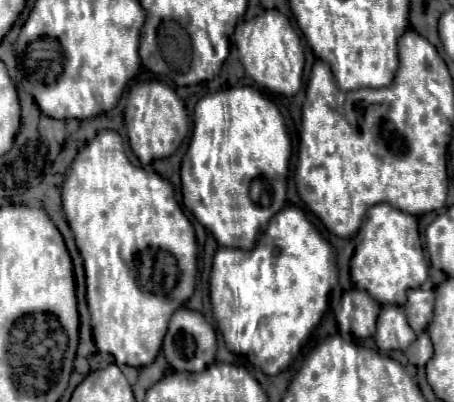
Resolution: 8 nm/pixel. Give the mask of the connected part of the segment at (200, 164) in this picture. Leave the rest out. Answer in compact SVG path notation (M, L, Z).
M234 87L206 95L196 103L192 139L180 167L184 205L208 231L212 231L219 245L252 249L258 233L264 231L270 217L278 213L286 203L290 153L292 145L282 115L278 107L258 89Z

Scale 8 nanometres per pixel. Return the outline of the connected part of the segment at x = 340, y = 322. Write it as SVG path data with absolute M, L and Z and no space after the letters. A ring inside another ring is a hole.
M354 288L343 292L335 309L332 303L332 310L342 337L346 336L346 330L356 339L376 333L380 305L366 291Z

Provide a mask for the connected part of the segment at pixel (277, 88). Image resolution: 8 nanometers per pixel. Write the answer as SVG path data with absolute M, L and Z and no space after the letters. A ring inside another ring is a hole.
M276 9L266 11L250 21L242 21L236 27L236 47L240 53L240 61L246 73L252 77L259 88L274 91L286 97L298 93L302 85L302 69L304 69L304 51L300 45L300 37L290 25L290 21Z

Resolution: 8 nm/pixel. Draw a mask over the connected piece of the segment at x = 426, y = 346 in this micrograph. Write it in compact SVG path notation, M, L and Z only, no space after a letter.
M426 331L422 335L418 335L416 343L412 343L412 347L408 347L408 351L406 351L408 361L412 365L416 365L416 367L424 367L432 359L432 355L434 355L432 341L430 341L430 337L428 337Z

